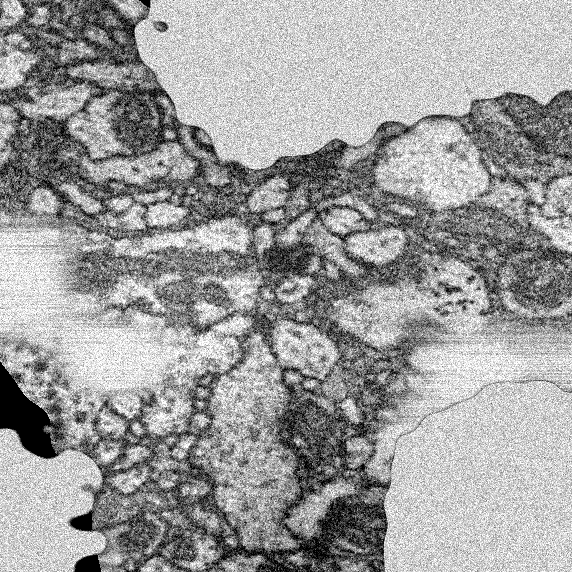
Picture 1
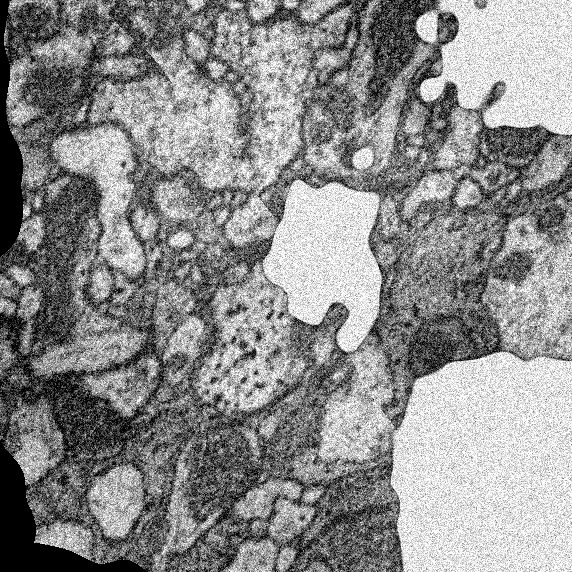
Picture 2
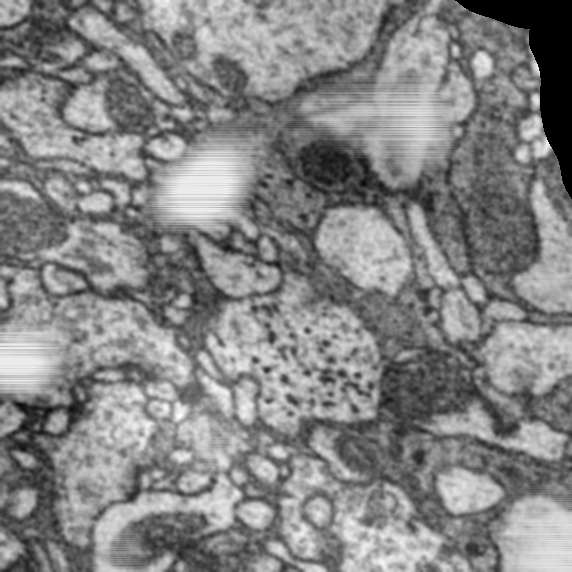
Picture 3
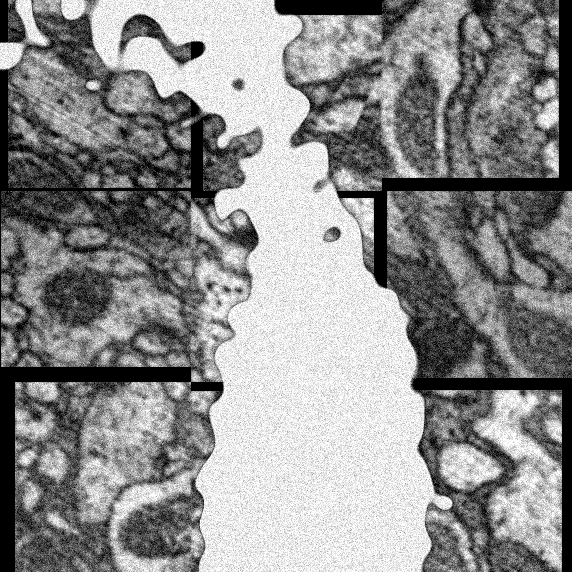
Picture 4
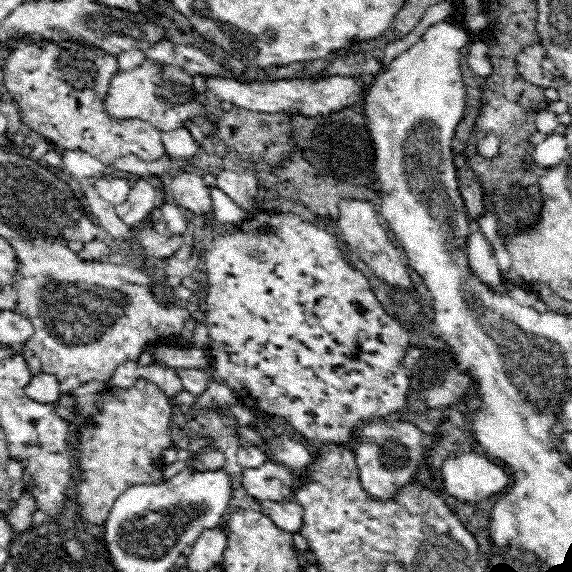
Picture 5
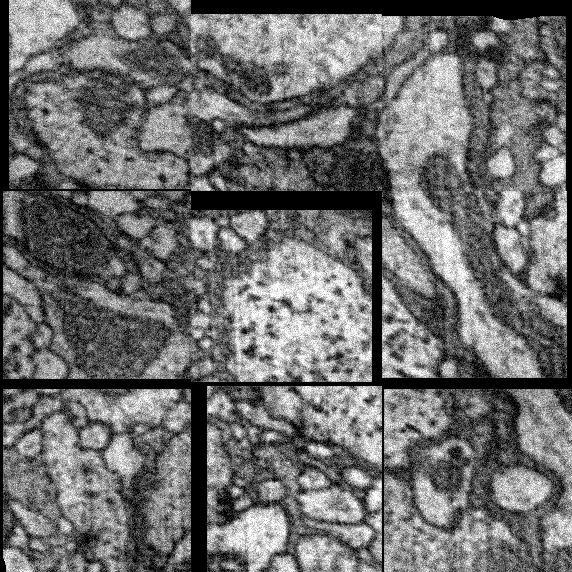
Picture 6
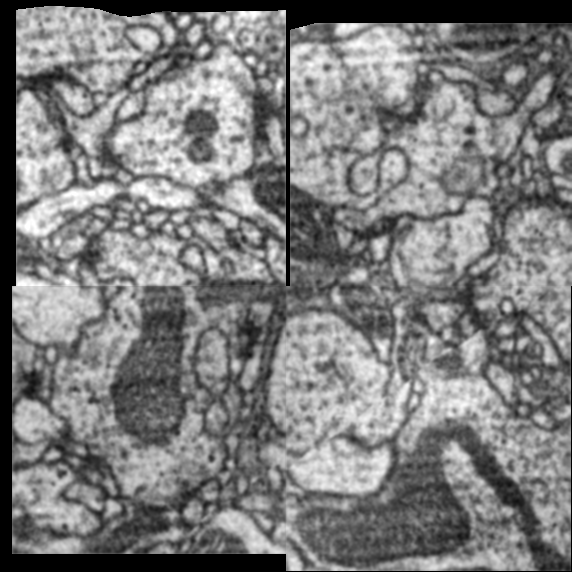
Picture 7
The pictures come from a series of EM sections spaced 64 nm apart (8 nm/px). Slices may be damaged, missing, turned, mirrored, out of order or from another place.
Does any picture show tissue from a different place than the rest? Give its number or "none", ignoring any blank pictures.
7

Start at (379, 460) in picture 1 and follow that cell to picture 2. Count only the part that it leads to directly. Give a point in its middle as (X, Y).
(102, 154)

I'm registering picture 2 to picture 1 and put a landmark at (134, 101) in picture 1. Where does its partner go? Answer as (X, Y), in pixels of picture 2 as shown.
(532, 144)

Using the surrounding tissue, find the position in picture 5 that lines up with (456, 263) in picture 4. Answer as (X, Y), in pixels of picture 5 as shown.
(447, 285)

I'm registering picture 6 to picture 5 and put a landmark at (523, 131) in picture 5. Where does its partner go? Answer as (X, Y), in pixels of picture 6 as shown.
(537, 146)

